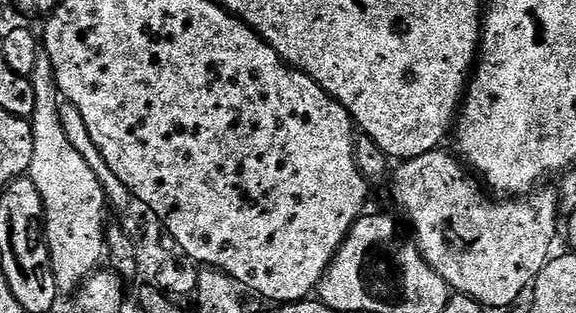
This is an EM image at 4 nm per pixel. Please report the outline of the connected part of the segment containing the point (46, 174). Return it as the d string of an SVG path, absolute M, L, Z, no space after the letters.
M36 73L31 83L36 103L33 116L29 119L33 128L33 159L27 176L37 185L42 196L44 234L55 283L62 295L74 295L100 269L104 261L103 213L109 208L109 201L92 169L71 146L63 131L60 118L61 95L54 74Z

